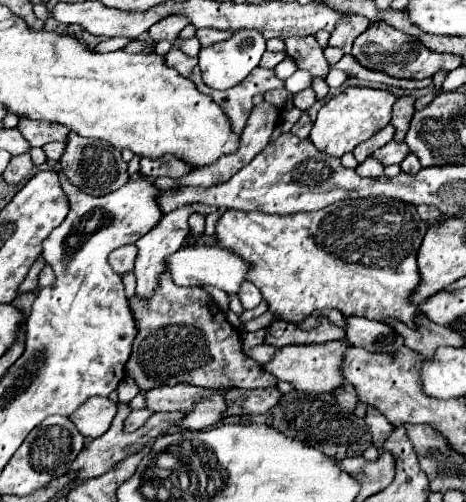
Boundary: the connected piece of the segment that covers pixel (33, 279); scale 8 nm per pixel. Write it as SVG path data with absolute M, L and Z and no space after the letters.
M40 256L30 268L26 278L18 288L18 294L27 293L34 290L39 290L38 276L41 270L46 265L46 262L42 256Z

